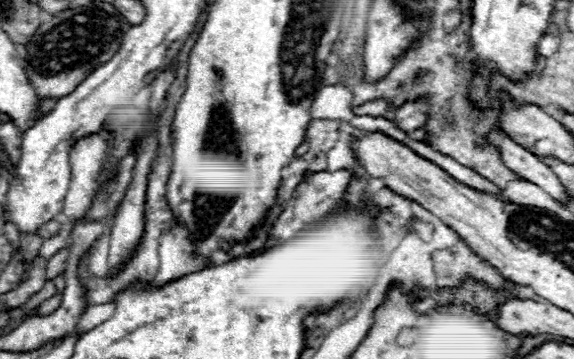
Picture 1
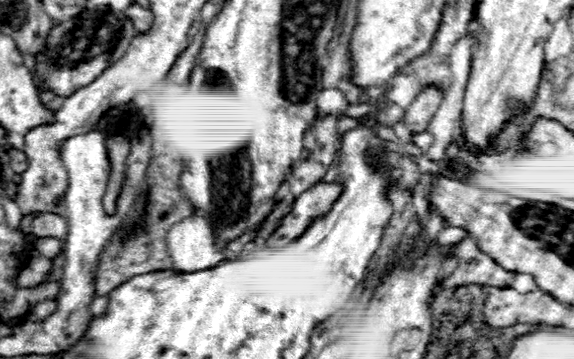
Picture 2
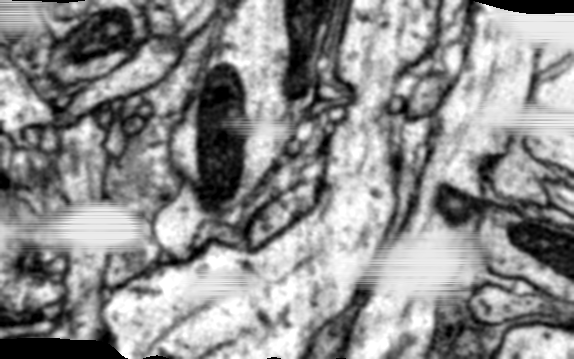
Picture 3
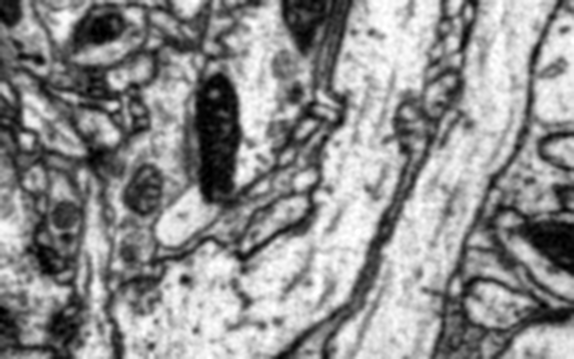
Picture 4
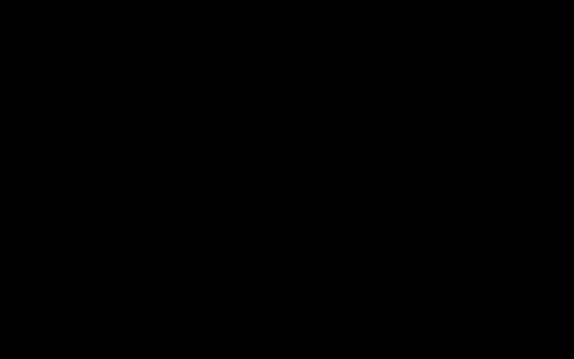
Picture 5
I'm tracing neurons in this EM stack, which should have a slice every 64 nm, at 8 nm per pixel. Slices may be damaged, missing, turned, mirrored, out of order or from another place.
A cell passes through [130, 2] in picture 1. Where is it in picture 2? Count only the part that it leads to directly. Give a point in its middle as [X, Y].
[143, 20]

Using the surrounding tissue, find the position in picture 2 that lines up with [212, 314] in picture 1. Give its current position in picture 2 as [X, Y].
[222, 307]

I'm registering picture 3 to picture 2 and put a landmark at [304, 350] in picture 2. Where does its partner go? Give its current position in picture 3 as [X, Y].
[307, 353]

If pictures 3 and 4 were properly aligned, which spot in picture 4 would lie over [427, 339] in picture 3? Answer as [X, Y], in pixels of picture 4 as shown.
[432, 342]

